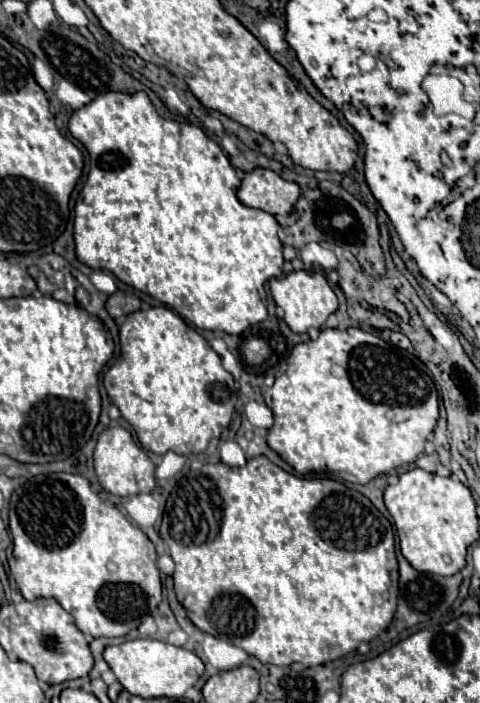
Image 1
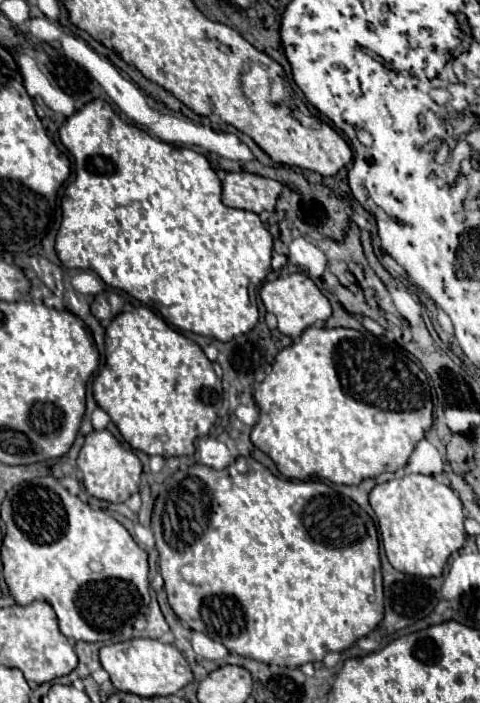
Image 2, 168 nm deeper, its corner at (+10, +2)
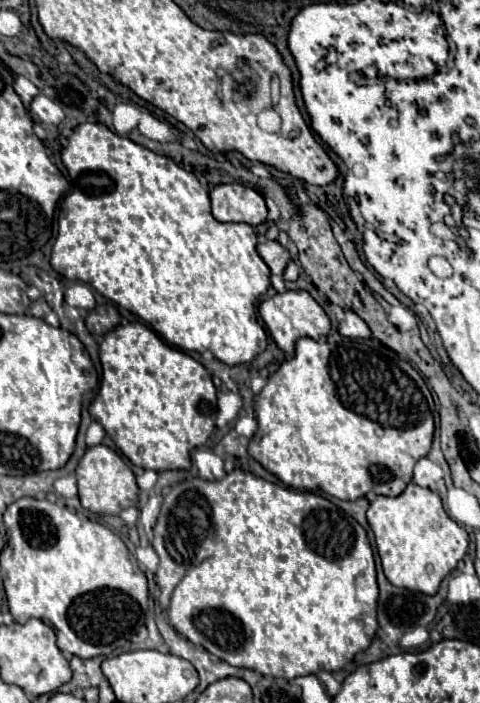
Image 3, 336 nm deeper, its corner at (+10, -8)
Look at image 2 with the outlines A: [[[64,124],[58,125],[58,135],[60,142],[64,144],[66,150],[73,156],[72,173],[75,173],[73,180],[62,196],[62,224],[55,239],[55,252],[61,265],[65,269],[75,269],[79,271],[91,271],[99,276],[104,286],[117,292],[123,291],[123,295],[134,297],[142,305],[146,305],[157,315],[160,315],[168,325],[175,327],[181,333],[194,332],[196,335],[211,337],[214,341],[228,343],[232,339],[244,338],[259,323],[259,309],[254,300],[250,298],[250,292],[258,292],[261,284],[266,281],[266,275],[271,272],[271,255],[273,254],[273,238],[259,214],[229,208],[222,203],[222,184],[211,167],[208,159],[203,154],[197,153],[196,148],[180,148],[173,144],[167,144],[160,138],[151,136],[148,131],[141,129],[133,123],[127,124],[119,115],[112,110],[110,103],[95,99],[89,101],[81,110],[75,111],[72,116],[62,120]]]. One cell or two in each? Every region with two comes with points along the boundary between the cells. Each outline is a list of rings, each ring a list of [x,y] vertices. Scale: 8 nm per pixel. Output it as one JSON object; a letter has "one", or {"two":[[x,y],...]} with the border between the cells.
{"A":"one"}

